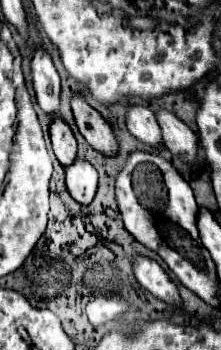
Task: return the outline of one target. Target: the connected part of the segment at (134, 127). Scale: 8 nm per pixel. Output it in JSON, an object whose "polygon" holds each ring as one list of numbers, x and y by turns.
{"polygon":[[128,106,126,112,126,126,130,134,134,134,140,142,144,142,150,148,156,148,162,144,160,126,154,118,154,112,146,106]]}

